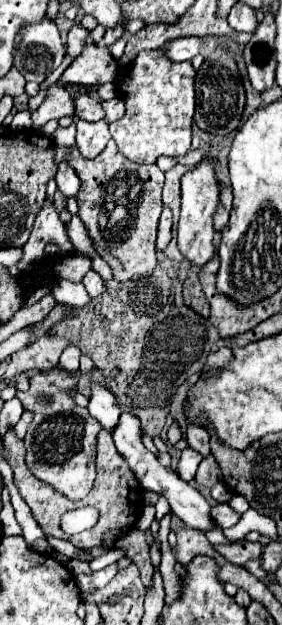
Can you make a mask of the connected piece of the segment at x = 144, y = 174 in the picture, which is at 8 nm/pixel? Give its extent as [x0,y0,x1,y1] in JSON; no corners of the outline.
[54,140,164,282]

